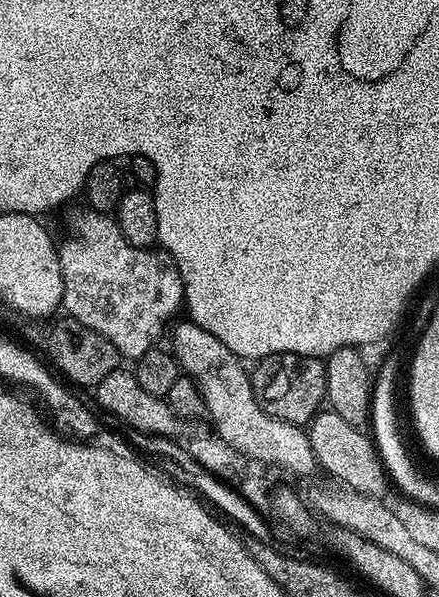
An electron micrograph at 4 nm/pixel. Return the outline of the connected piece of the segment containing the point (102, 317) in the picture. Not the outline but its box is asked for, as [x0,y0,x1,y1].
[60,208,185,359]

